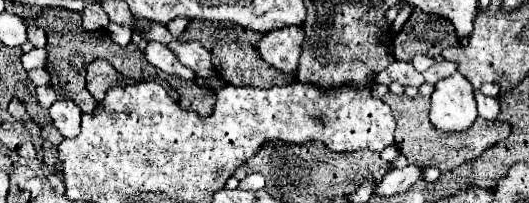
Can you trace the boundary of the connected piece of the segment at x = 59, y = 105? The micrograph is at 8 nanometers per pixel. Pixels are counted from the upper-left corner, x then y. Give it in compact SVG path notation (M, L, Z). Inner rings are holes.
M59 97L49 107L49 115L51 115L55 127L61 131L63 137L75 137L79 133L81 109L73 101L69 101L65 97Z

